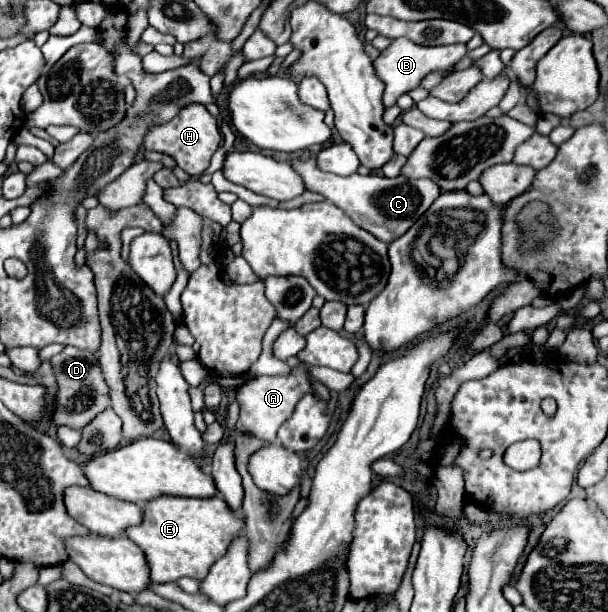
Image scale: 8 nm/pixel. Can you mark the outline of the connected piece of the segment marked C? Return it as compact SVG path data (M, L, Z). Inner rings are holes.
M310 156L306 160L294 158L294 160L290 160L290 166L304 180L306 190L322 194L326 200L330 200L334 206L338 206L346 216L350 216L354 220L354 224L358 224L360 228L374 234L378 240L382 240L386 244L400 238L432 206L432 202L440 194L438 184L434 184L434 180L428 180L428 178L418 178L418 180L410 180L404 176L386 178L378 172L368 174L368 176L330 174L330 172L324 172L318 168L316 156Z

